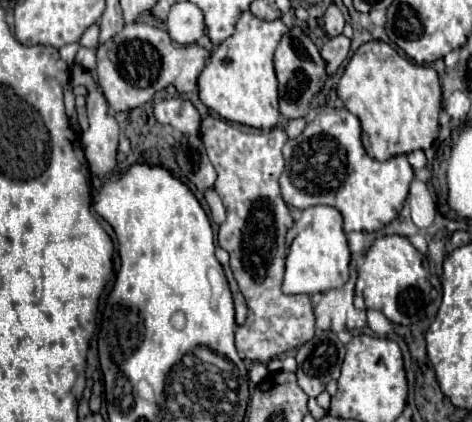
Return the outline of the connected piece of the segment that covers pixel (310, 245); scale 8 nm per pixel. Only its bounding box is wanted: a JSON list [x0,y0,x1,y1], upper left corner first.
[284,206,350,294]

